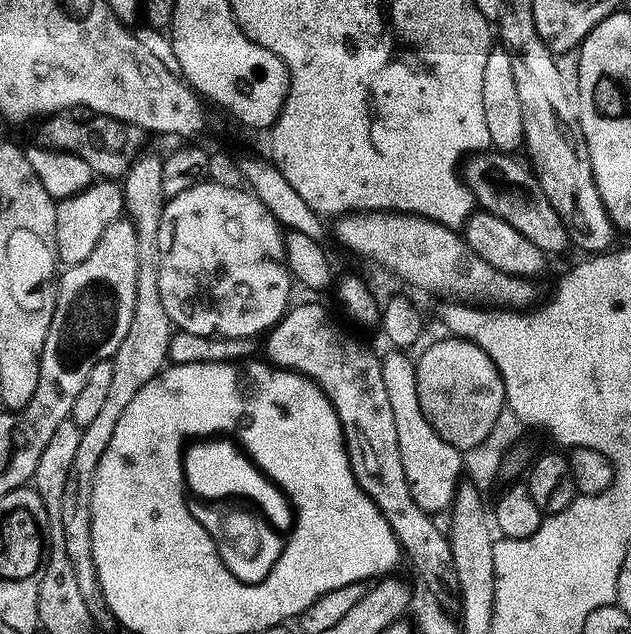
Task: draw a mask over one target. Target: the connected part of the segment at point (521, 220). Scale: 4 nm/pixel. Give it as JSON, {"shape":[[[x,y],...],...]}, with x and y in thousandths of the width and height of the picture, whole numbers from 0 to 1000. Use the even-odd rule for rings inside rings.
{"shape":[[[769,241],[753,244],[735,265],[737,290],[754,308],[756,323],[769,334],[796,344],[815,363],[834,372],[864,402],[894,401],[905,393],[905,372],[872,315],[856,293],[854,282],[805,243]]]}

